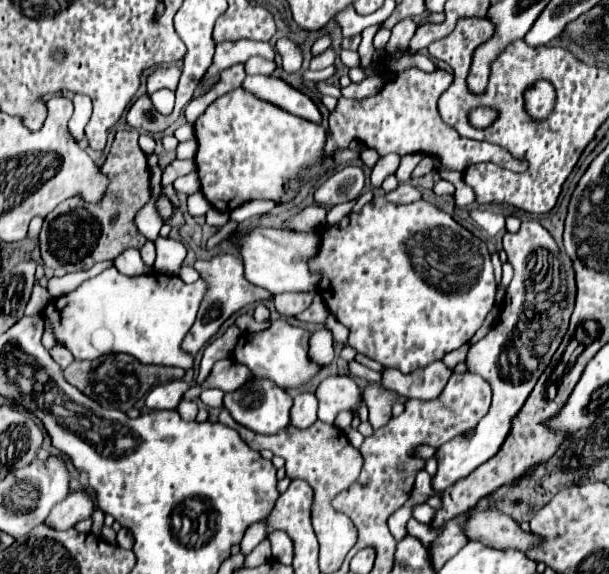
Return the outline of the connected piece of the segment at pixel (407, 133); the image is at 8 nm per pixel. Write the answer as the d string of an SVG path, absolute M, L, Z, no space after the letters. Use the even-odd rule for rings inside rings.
M439 68L431 73L414 69L416 70L392 76L390 82L384 84L376 96L364 100L338 100L336 108L330 112L328 118L330 134L328 134L326 152L334 154L336 148L346 148L352 140L360 140L368 148L378 150L380 156L386 156L390 152L396 152L398 156L418 154L418 152L428 156L438 156L444 170L464 172L468 166L478 162L492 162L512 172L524 172L528 168L526 162L522 164L522 160L510 158L510 154L496 144L466 140L458 136L458 132L440 118L436 102L440 94L452 84L454 80L452 73Z

